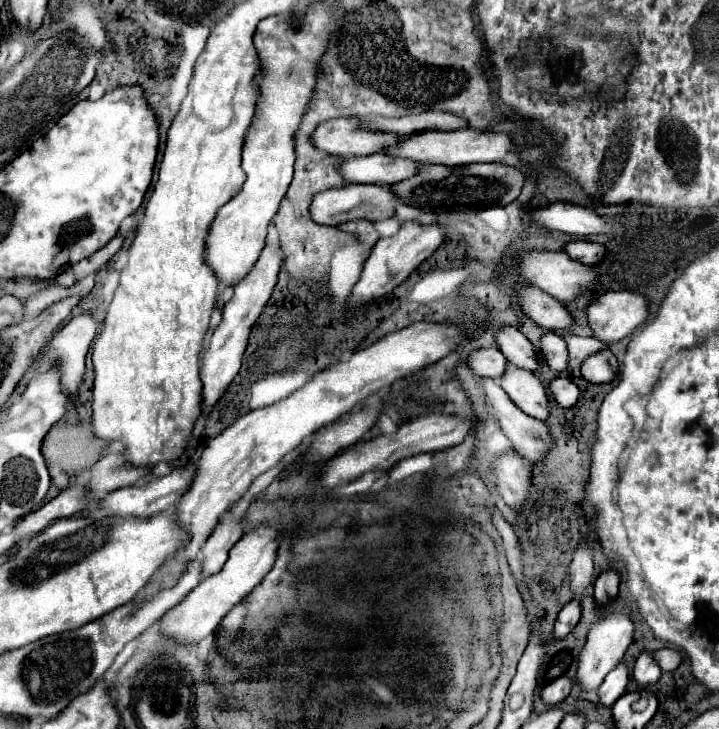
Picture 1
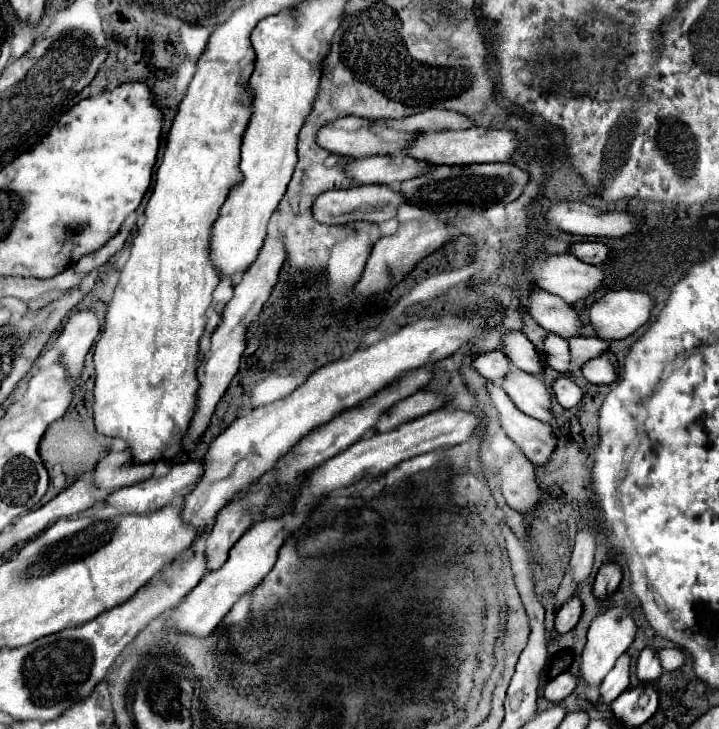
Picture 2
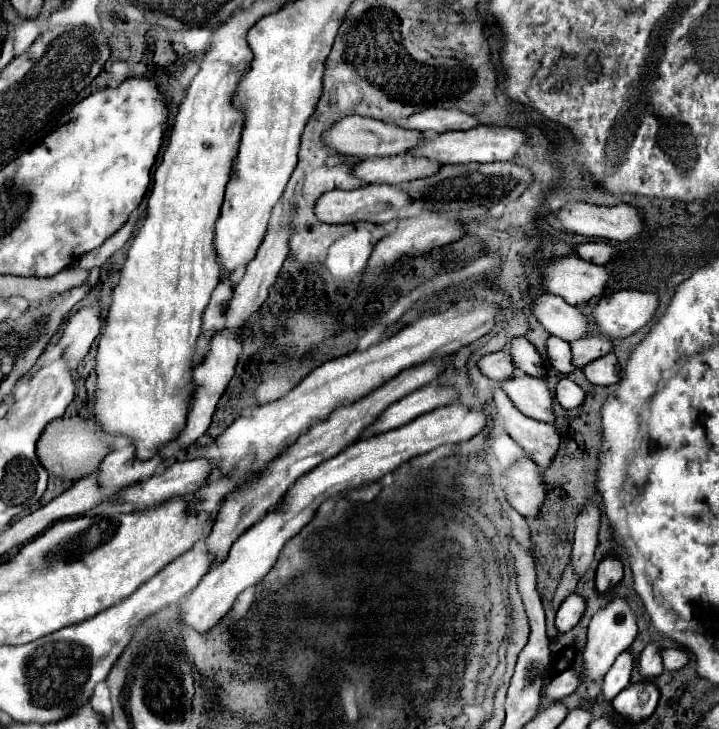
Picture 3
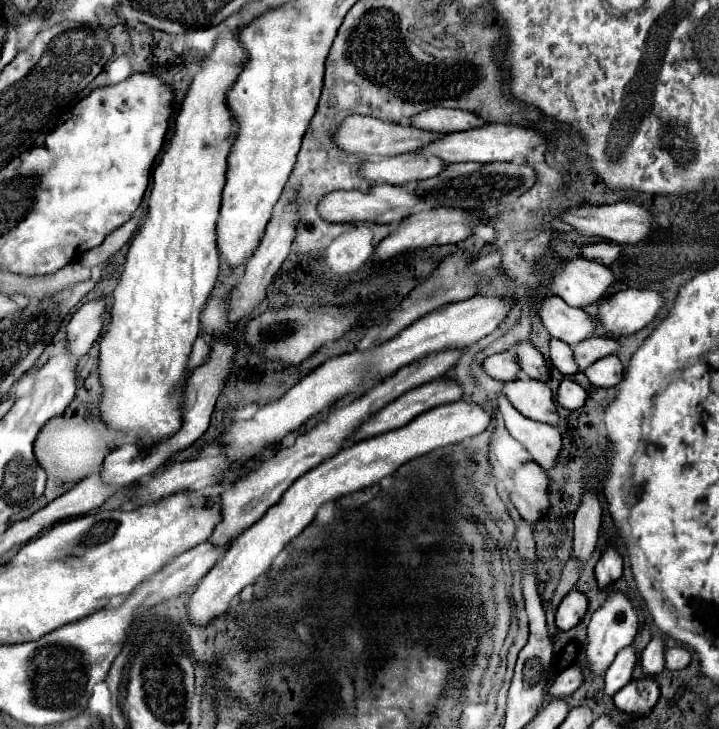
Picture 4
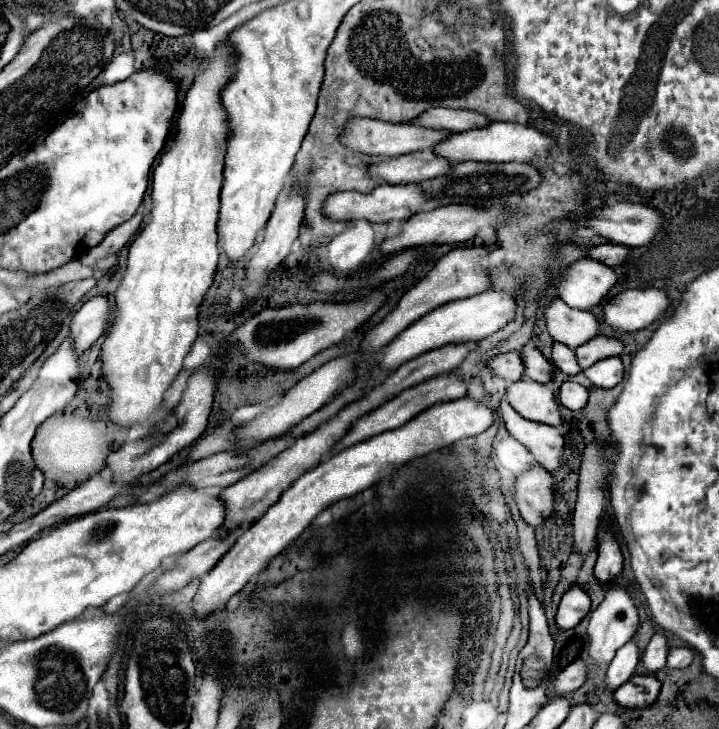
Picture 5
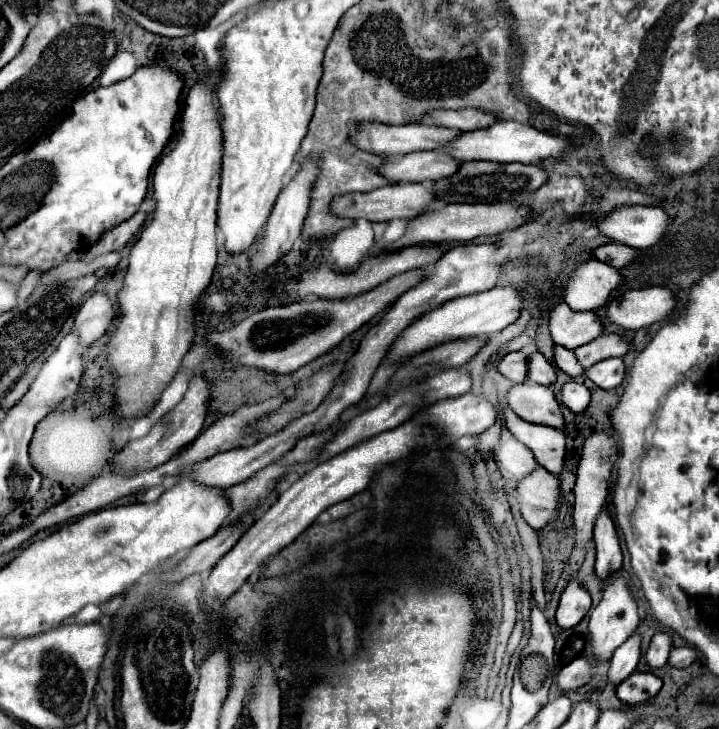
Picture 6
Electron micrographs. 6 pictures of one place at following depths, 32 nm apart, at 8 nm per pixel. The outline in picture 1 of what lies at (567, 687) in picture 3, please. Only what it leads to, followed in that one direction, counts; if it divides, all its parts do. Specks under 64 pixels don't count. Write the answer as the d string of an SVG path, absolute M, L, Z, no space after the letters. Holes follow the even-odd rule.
M560 676L560 678L552 680L548 686L544 686L544 690L542 690L540 698L542 698L542 702L544 702L544 704L554 706L554 704L562 702L562 700L570 694L572 686L574 686L574 682L572 682L568 676Z

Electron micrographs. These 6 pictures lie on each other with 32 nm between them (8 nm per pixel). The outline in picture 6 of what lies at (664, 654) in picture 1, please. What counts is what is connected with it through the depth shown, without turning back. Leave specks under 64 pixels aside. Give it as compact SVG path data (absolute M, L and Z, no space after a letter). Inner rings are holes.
M688 646L684 648L672 648L670 650L670 658L668 658L668 664L674 666L674 668L688 668L696 658L696 652Z

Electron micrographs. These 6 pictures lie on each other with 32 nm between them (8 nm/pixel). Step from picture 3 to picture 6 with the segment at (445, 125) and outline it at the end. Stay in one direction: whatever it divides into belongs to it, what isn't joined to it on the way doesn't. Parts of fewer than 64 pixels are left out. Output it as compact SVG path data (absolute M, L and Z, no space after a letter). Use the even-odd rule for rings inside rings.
M464 108L464 110L432 110L426 114L420 124L432 124L432 126L442 126L442 128L456 128L460 132L476 130L476 128L488 128L494 122L498 122L492 114L486 114L476 108Z

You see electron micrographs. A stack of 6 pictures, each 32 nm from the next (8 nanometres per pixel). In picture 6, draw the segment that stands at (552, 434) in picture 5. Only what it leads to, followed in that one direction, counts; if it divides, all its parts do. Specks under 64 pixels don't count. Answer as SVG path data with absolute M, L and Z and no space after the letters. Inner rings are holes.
M506 404L502 406L502 416L512 436L520 440L526 448L530 448L530 452L534 454L540 466L544 466L552 474L558 474L562 470L566 442L564 442L564 434L558 428L520 420L520 416L516 416L512 408L508 408Z

